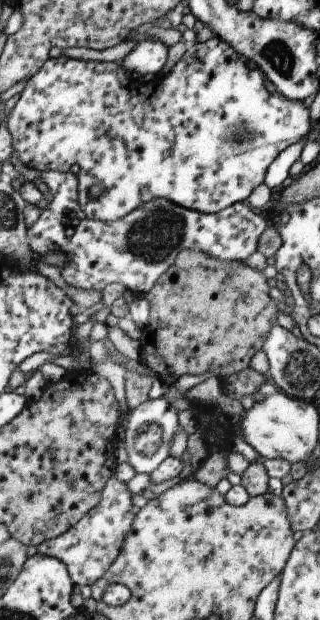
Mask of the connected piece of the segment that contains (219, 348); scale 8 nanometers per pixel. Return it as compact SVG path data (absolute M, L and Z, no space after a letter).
M194 249L183 250L175 263L161 276L161 280L146 295L151 304L149 323L142 329L143 350L140 361L146 367L146 374L128 371L125 374L126 400L131 410L148 400L154 380L163 381L168 386L184 374L195 375L213 372L224 380L226 396L239 400L242 396L252 396L256 384L262 380L260 373L249 366L252 354L265 344L265 336L270 327L276 325L278 308L276 300L268 295L268 279L262 271L246 266L242 261L223 261Z

